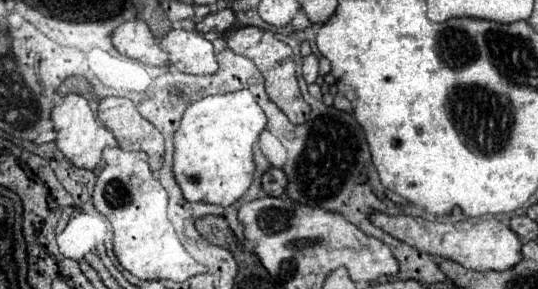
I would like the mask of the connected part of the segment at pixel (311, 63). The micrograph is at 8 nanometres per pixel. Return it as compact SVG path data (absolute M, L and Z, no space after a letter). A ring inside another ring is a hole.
M310 54L310 56L304 58L302 74L304 74L306 84L314 84L316 82L316 78L318 78L318 58L314 54Z

